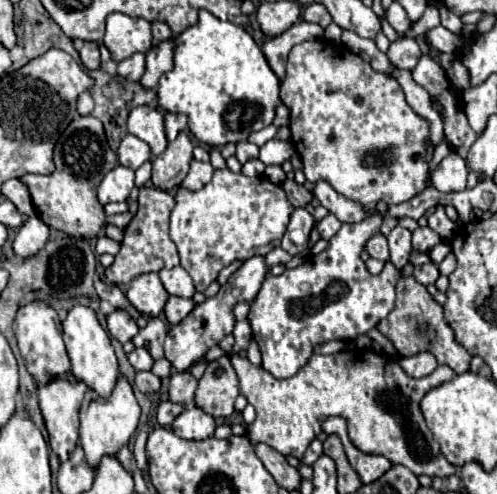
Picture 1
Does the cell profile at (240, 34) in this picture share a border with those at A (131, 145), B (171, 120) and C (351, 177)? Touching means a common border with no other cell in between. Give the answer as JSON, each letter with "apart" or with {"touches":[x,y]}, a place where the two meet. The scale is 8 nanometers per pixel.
{"A":"apart","B":{"touches":[179,113]},"C":{"touches":[279,93]}}

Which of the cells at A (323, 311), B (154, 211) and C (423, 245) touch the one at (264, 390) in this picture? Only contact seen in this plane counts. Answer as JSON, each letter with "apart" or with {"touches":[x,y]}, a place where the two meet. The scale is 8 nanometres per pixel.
{"A":{"touches":[290,375]},"B":"apart","C":"apart"}

